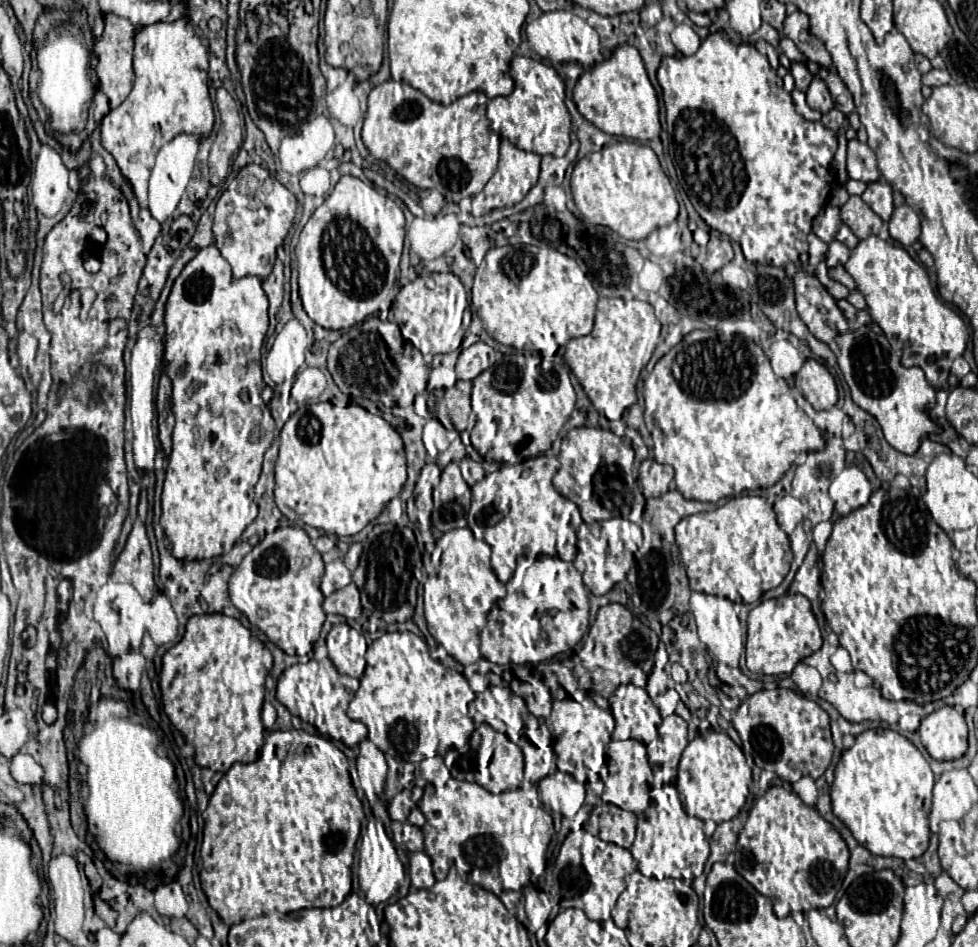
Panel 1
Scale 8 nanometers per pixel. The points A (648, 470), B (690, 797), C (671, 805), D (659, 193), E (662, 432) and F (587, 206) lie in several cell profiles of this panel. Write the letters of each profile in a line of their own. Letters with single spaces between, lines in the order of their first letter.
A
B
C
D F
E

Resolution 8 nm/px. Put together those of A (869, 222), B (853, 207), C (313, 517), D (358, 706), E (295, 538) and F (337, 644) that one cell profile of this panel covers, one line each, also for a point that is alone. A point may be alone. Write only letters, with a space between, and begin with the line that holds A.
A B
C
D
E
F

